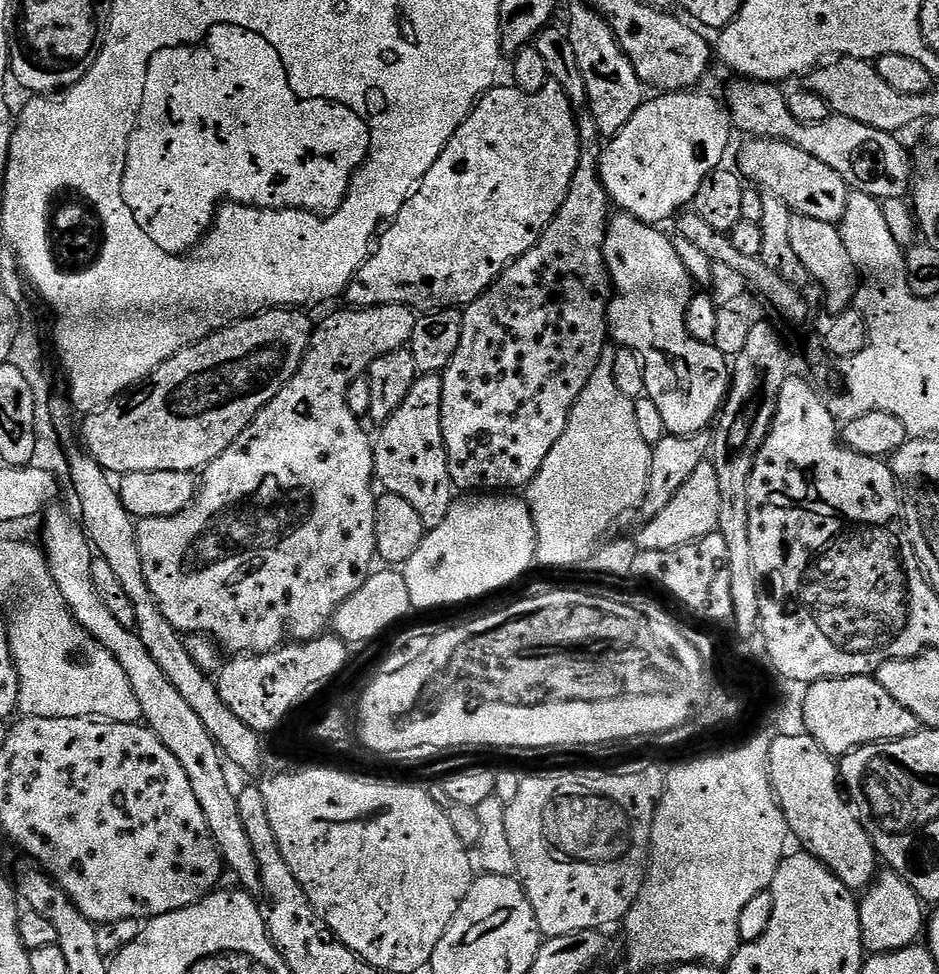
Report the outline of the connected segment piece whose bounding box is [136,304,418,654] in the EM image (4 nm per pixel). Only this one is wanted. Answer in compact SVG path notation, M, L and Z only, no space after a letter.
M387 304L377 308L345 307L345 312L336 312L324 321L315 325L312 341L308 347L299 370L282 386L282 390L269 404L250 422L246 430L226 451L214 462L210 462L203 469L202 479L198 484L198 495L192 505L182 510L176 516L166 518L146 518L136 525L138 534L138 550L142 550L142 570L146 573L146 586L150 586L150 594L158 602L162 614L174 625L181 634L201 632L204 636L213 636L228 654L259 654L272 652L275 648L282 648L289 642L303 642L313 640L321 635L324 628L333 623L338 606L350 598L361 588L374 571L377 563L376 535L374 522L376 521L377 493L372 493L376 467L372 453L373 441L364 433L361 417L355 416L346 402L348 388L358 377L365 375L368 368L382 354L390 354L394 350L411 345L414 326L418 316L413 309L404 304Z

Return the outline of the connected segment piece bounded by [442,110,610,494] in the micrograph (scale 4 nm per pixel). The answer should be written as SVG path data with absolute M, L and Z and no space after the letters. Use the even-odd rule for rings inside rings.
M584 110L579 113L576 129L580 135L580 157L578 166L574 170L574 178L570 182L570 190L566 194L566 202L558 210L555 218L548 223L548 228L540 236L540 241L526 254L513 260L503 274L479 296L473 304L463 309L464 321L462 322L462 338L458 342L458 350L454 350L454 358L450 358L450 366L445 368L442 375L442 438L448 455L450 466L450 478L453 489L464 494L508 494L513 490L527 489L532 479L542 470L542 462L546 462L546 454L554 450L554 442L562 438L562 434L568 425L568 416L576 399L582 394L582 390L591 375L598 367L600 356L603 354L608 332L608 301L610 299L610 277L608 265L604 262L604 235L608 233L608 221L610 219L610 201L604 183L600 180L600 156L604 152L604 144L598 126L594 122L591 112Z

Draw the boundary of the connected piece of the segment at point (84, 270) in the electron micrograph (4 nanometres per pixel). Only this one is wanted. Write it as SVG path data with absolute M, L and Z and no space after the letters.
M63 188L54 199L46 202L44 221L44 240L48 240L48 260L52 260L52 268L56 268L60 276L88 276L88 272L98 273L100 260L105 260L108 252L108 224L106 213L100 211L100 204L90 204L80 193Z

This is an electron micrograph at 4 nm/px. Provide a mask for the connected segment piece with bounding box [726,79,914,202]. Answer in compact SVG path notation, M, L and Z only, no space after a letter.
M745 79L736 82L726 96L726 107L732 117L732 126L737 133L745 132L745 137L757 140L784 140L806 150L818 162L830 166L848 183L852 192L861 192L881 202L900 200L909 195L914 179L914 160L890 132L874 130L862 126L845 116L833 114L826 122L803 124L790 114L788 97L779 83L766 80Z

